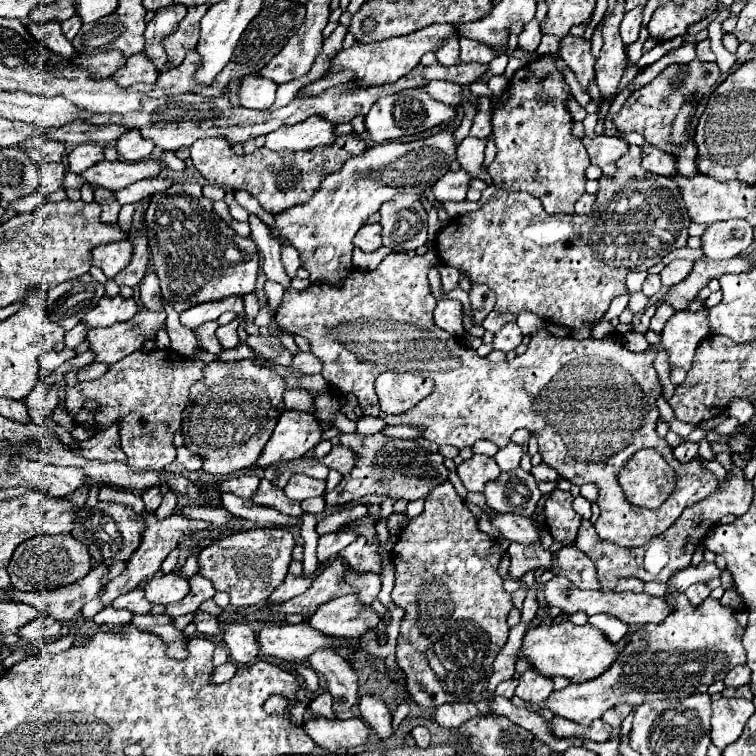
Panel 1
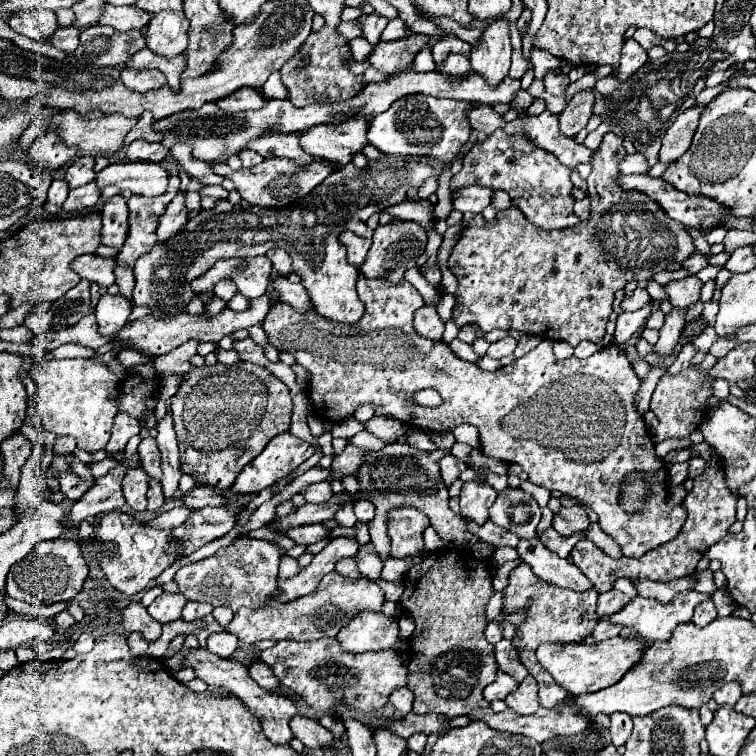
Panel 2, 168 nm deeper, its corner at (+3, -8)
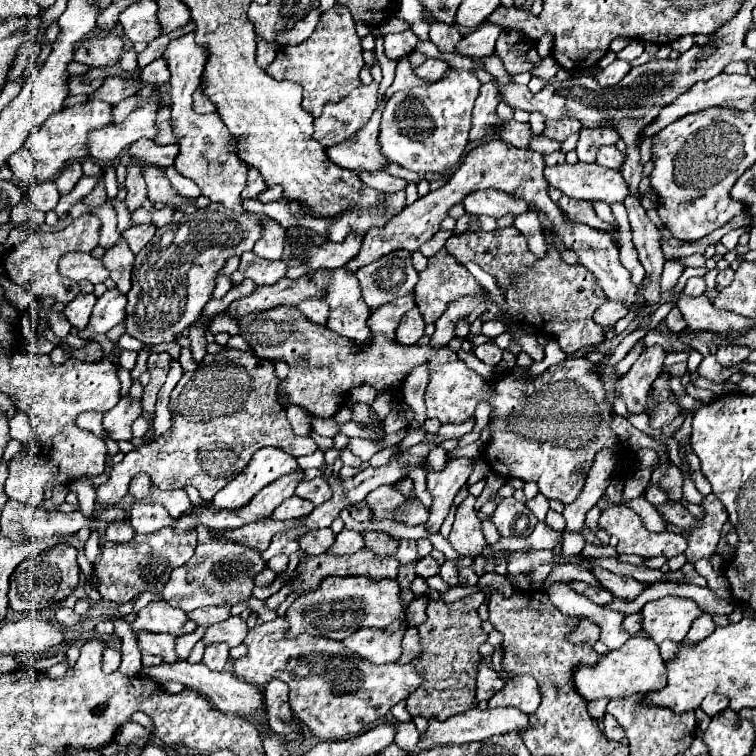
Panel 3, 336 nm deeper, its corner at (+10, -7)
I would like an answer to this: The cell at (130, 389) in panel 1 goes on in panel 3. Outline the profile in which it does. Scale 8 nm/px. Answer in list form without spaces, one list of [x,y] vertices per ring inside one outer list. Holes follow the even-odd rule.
[[[134,502],[128,514],[138,534],[150,534],[162,526],[172,526],[172,518],[166,508],[152,502]]]

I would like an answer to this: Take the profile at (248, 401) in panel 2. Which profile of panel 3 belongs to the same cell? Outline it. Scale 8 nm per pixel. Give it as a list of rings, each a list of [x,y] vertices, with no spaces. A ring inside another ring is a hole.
[[[230,348],[222,354],[208,354],[194,372],[182,374],[170,394],[172,428],[156,442],[124,454],[124,460],[114,464],[108,482],[98,486],[96,502],[100,508],[114,506],[126,496],[138,472],[146,472],[160,490],[192,484],[204,500],[212,500],[218,490],[246,468],[252,454],[262,446],[278,446],[294,456],[313,454],[318,448],[316,442],[309,436],[297,436],[288,424],[286,410],[276,400],[278,386],[280,380],[270,360]]]

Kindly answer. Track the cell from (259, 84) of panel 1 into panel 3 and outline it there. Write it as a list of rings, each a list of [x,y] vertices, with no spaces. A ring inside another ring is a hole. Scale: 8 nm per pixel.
[[[196,90],[194,92],[194,110],[198,114],[210,114],[214,112],[214,102],[208,96],[204,96],[200,90]]]

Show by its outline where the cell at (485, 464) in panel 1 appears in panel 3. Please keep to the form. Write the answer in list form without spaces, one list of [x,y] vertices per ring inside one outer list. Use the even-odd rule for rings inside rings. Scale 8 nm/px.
[[[468,494],[466,500],[456,508],[456,520],[450,532],[450,542],[460,556],[480,556],[486,546],[478,512],[474,508],[474,496]]]

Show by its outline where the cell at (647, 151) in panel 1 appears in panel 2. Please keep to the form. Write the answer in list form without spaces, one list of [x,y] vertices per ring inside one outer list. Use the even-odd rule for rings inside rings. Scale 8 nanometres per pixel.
[[[633,153],[633,155],[625,155],[623,161],[619,163],[619,171],[621,173],[647,173],[647,161],[641,153]]]

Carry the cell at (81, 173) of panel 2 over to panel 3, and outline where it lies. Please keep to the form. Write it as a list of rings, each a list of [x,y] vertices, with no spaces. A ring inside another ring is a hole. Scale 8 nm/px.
[[[76,160],[74,164],[68,164],[62,172],[60,172],[60,176],[56,178],[56,184],[58,184],[58,190],[60,190],[60,194],[68,194],[74,186],[76,186],[76,182],[80,180],[80,176],[82,176],[82,164]]]

